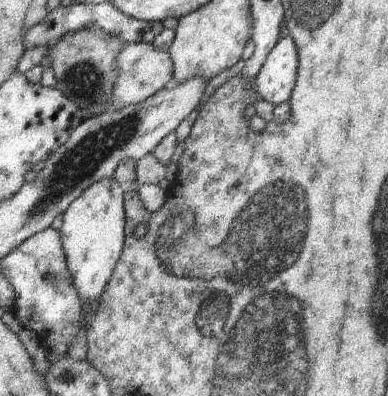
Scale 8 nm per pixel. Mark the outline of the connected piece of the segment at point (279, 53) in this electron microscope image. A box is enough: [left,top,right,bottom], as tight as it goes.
[254,35,300,107]

